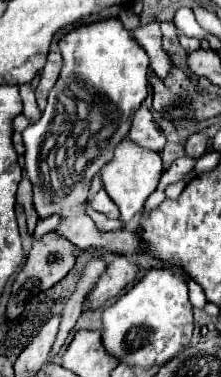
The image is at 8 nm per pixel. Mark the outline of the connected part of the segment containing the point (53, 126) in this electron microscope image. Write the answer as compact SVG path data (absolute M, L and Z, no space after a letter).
M119 18L101 20L89 26L81 26L71 30L61 42L61 56L63 68L57 84L49 92L47 108L43 116L23 130L23 144L25 144L25 170L29 180L33 182L33 204L39 218L47 218L51 214L61 214L63 220L59 224L59 232L77 248L105 248L107 252L125 254L135 258L145 254L143 240L133 230L121 232L101 232L95 228L93 220L85 214L83 202L89 198L89 184L91 178L113 158L115 146L127 136L131 126L131 116L139 110L141 102L147 98L147 72L149 72L149 58L141 46L137 46L135 38L129 30L123 28Z

